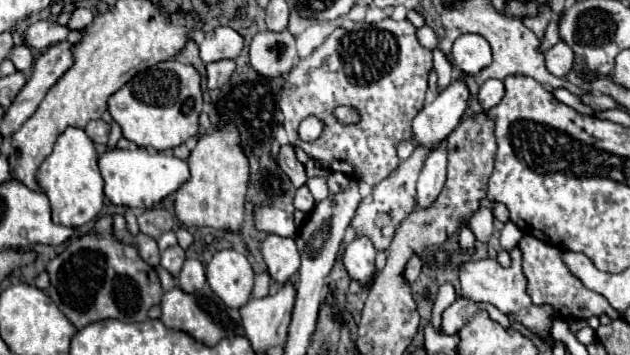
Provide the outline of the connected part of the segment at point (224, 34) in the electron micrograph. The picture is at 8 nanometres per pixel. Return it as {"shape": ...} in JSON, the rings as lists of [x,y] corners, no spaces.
{"shape":[[[217,27],[215,31],[205,33],[205,39],[199,45],[201,59],[205,63],[235,59],[243,49],[243,37],[231,27]]]}

